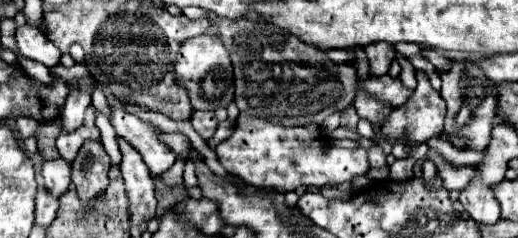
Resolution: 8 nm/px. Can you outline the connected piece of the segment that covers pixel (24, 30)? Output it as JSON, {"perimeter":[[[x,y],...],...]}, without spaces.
{"perimeter":[[[20,26],[16,30],[16,44],[18,44],[18,54],[42,62],[48,68],[60,64],[60,50],[34,26]]]}

